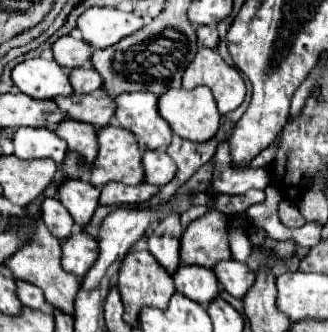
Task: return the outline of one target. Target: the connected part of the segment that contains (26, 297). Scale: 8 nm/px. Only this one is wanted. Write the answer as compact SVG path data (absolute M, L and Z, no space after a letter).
M18 281L18 297L30 309L44 309L46 307L42 291L36 285L32 285L32 283Z

